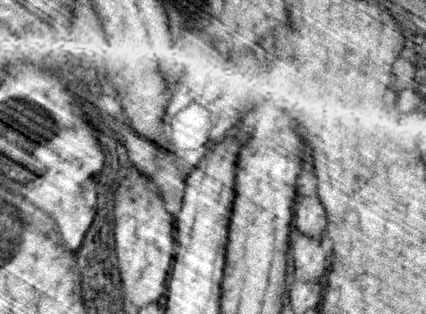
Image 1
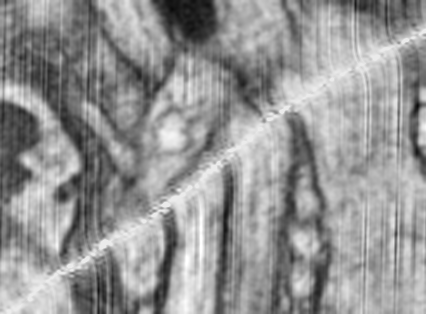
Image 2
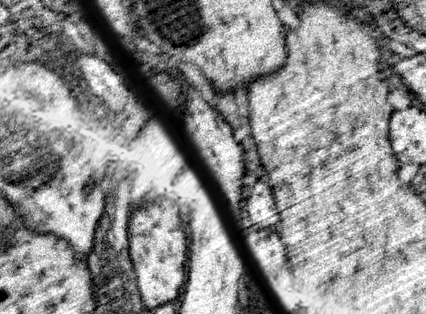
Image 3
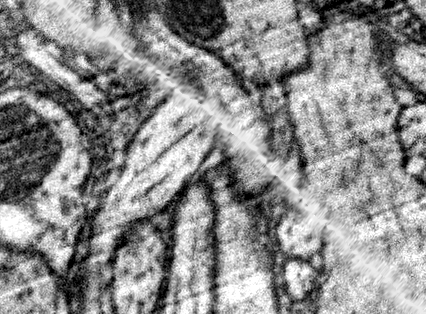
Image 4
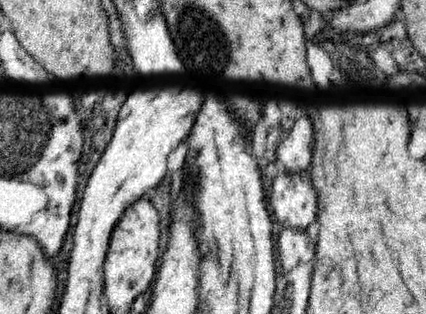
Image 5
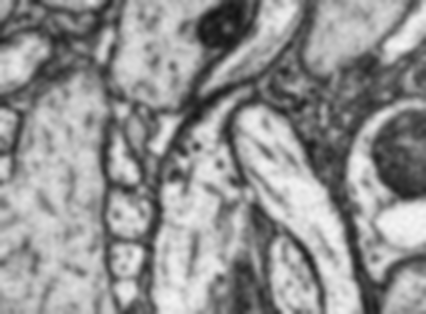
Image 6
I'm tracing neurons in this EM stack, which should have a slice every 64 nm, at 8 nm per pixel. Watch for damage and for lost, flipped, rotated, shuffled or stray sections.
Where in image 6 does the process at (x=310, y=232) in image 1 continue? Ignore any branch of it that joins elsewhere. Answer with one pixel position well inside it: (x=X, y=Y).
(x=124, y=171)

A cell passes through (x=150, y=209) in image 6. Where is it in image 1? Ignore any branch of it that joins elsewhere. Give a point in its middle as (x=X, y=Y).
(x=308, y=265)

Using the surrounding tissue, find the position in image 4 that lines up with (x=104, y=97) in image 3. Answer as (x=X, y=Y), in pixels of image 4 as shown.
(x=98, y=119)

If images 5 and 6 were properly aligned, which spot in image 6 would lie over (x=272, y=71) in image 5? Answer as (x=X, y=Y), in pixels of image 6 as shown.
(x=154, y=40)

